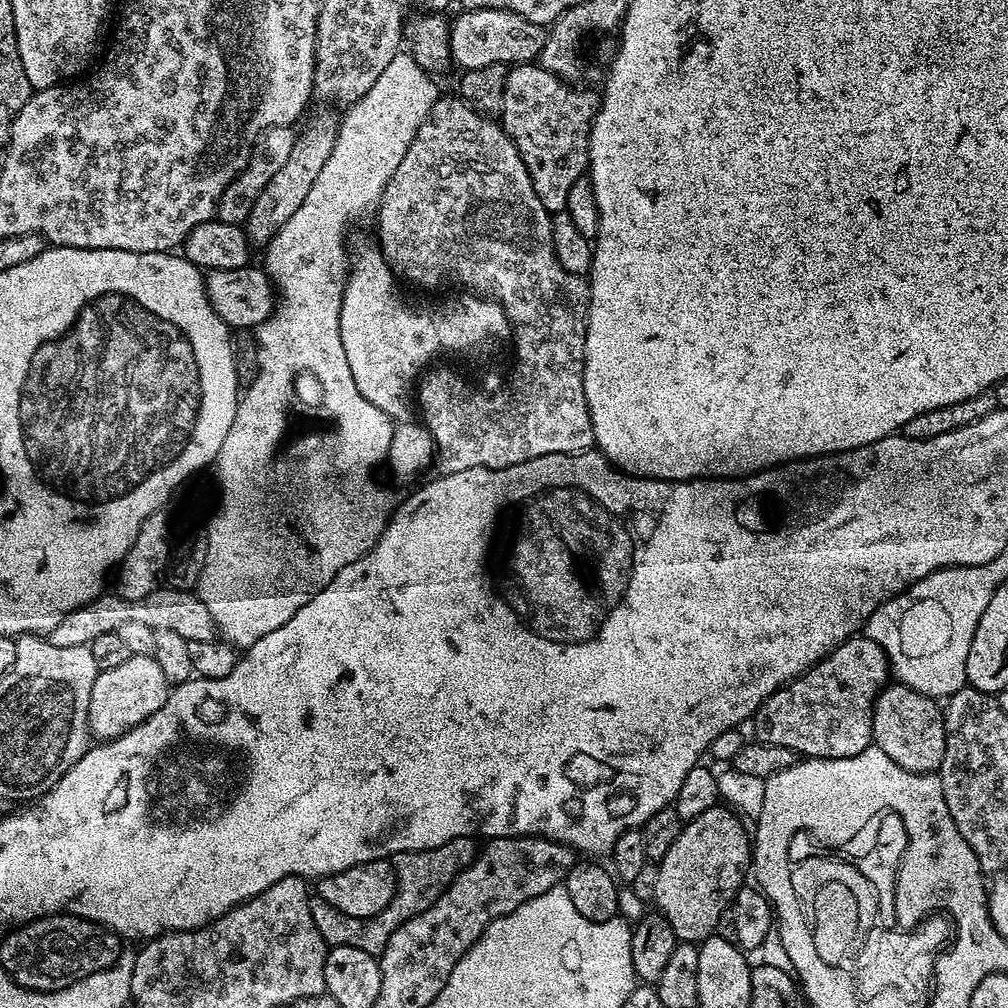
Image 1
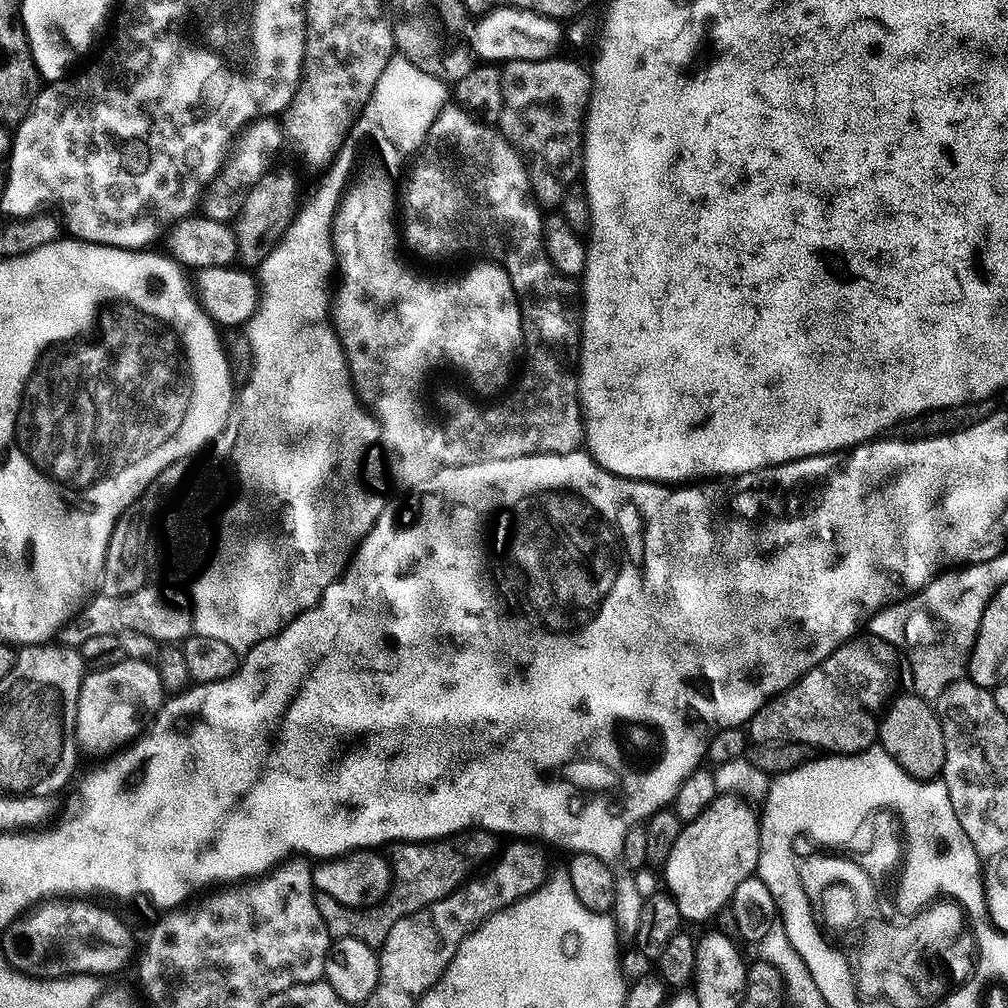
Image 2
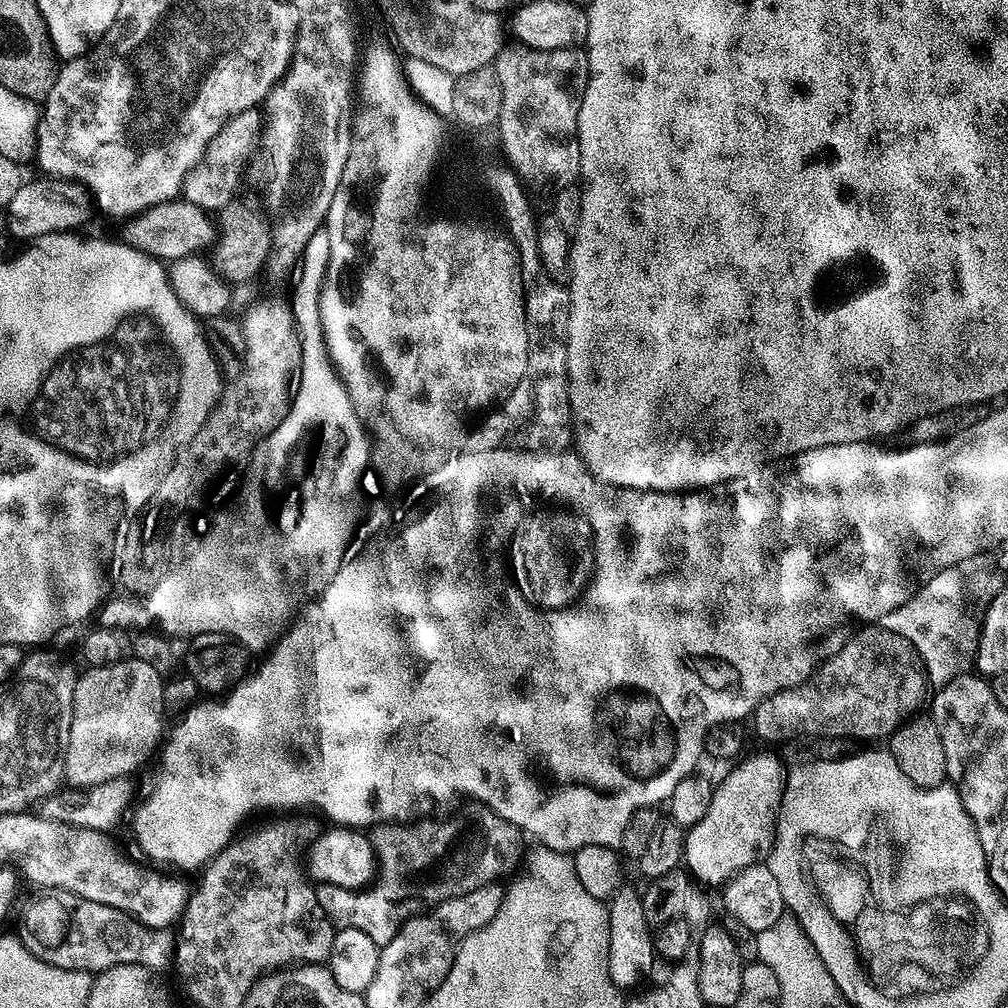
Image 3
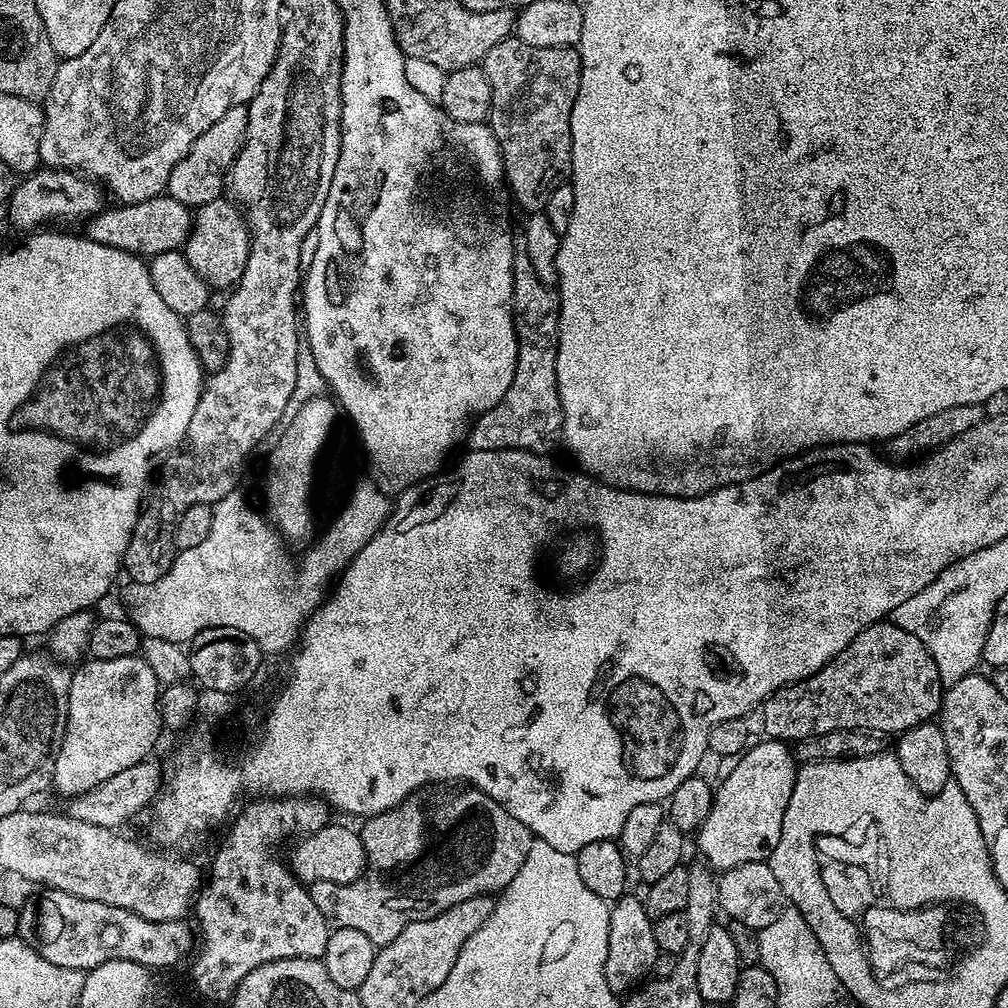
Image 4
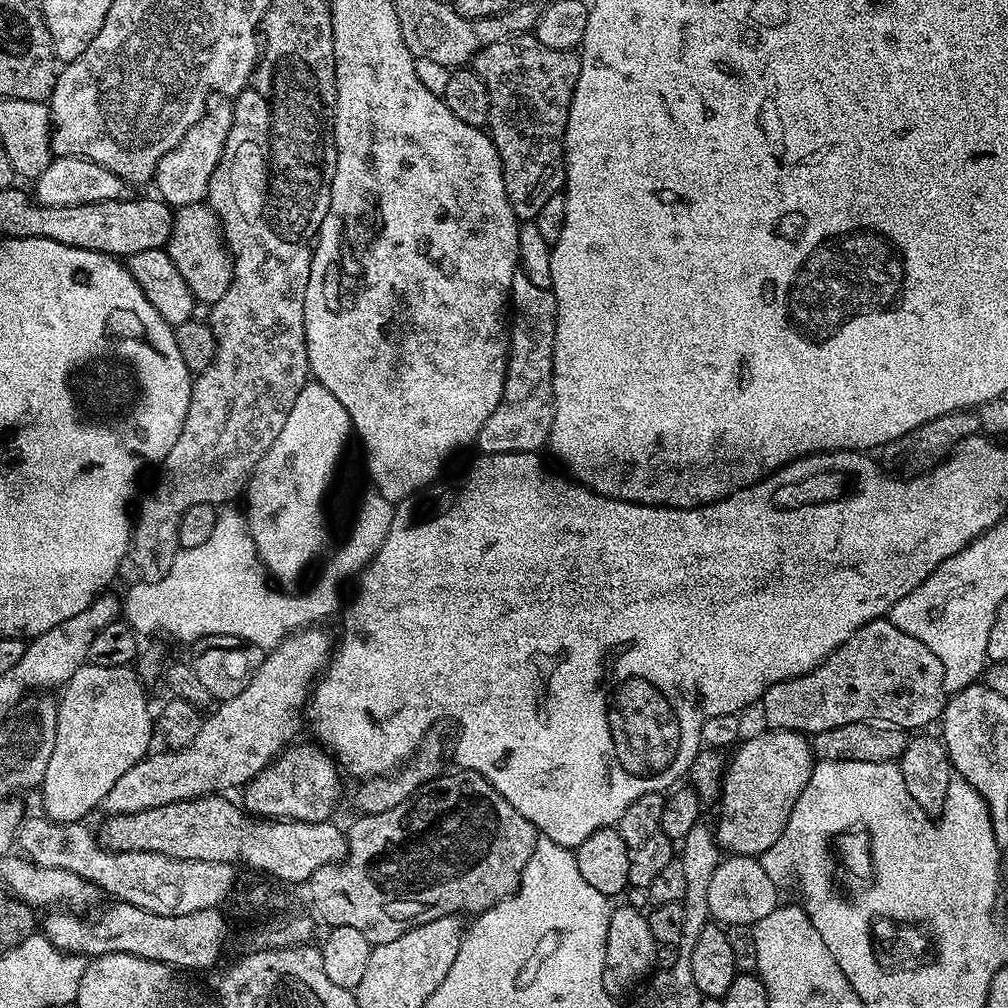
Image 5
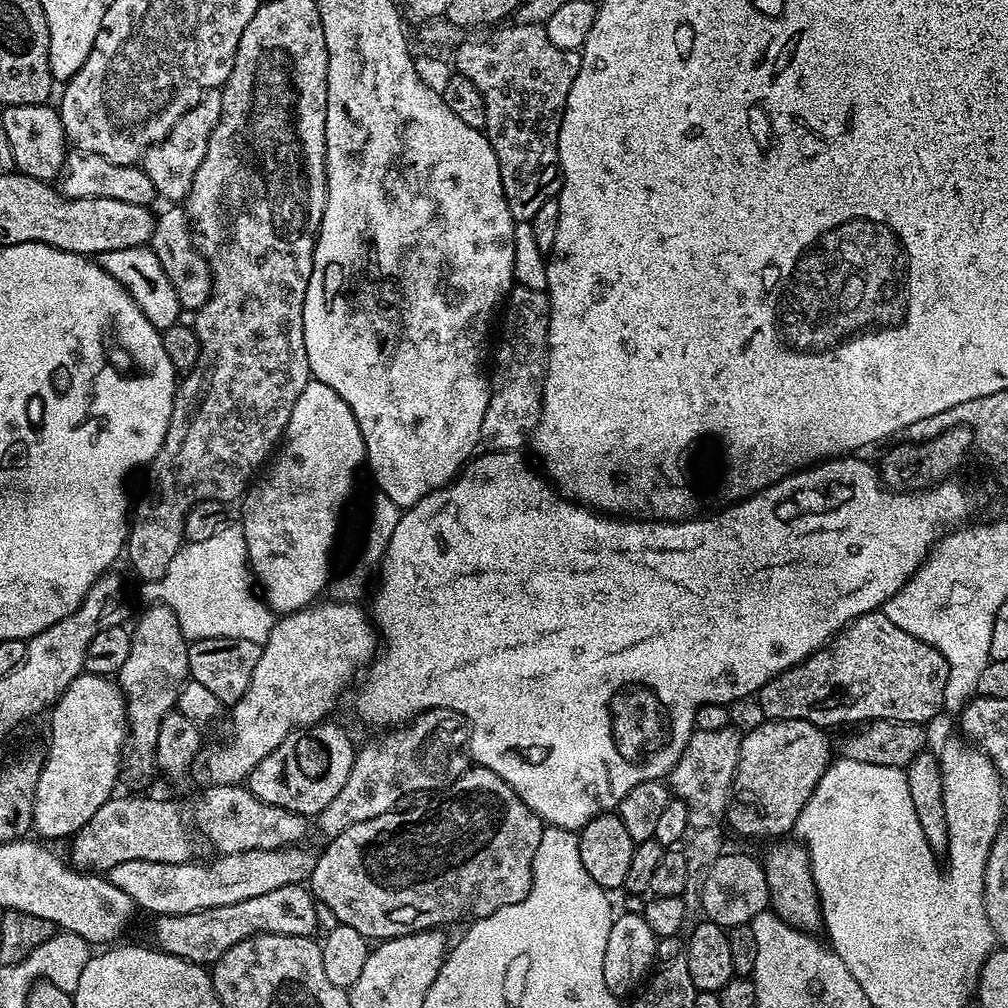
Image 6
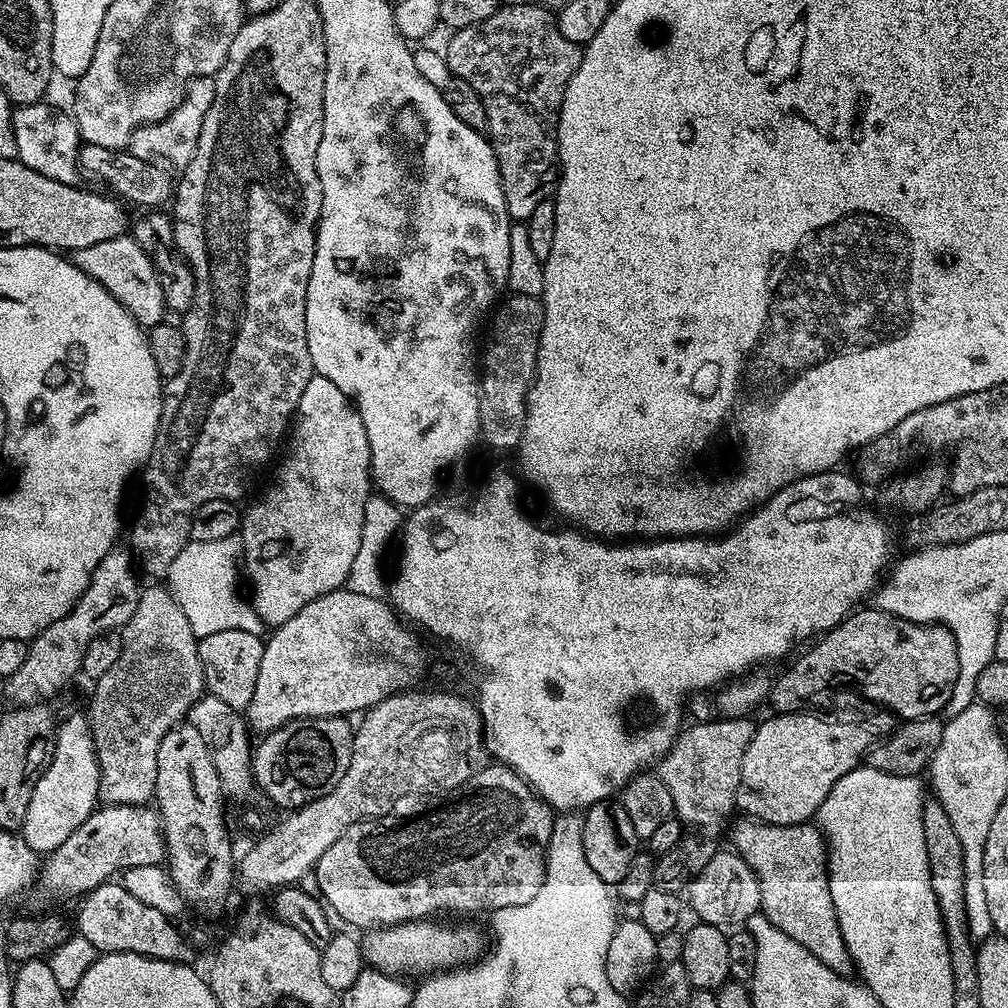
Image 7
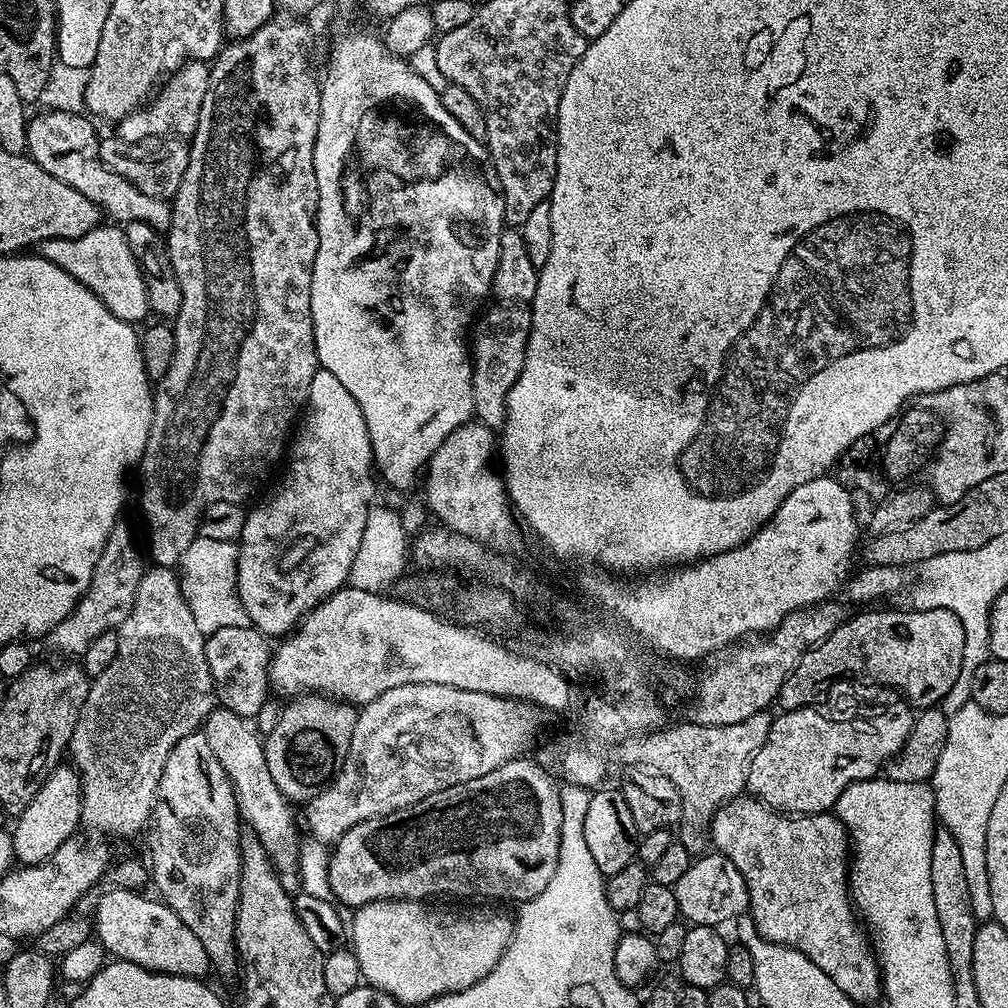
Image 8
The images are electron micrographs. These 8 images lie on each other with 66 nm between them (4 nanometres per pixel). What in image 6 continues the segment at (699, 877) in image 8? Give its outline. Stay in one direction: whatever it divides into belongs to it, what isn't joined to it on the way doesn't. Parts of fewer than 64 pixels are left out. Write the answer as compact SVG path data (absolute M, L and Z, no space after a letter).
M744 852L721 854L703 873L704 885L700 888L700 904L709 921L727 930L747 924L769 907L768 883L763 863Z

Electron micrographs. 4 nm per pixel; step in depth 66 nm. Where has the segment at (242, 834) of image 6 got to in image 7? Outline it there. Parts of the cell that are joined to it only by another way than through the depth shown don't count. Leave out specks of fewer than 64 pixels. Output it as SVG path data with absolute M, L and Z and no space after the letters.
M104 804L58 850L47 853L45 860L38 872L38 884L52 896L87 894L134 866L163 865L166 849L160 814L155 807L143 804Z

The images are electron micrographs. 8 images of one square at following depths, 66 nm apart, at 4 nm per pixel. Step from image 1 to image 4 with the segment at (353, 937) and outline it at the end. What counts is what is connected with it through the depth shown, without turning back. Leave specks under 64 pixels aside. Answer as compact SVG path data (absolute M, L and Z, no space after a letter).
M468 786L465 792L453 796L443 796L440 792L421 790L408 797L397 808L377 816L367 817L364 828L359 829L360 841L364 843L366 871L353 884L339 884L329 880L319 880L310 885L314 906L336 928L362 930L366 938L377 946L394 942L398 934L411 920L429 920L475 896L499 894L508 883L522 870L526 854L533 842L529 828L522 826L514 814L510 814L494 798L485 792Z

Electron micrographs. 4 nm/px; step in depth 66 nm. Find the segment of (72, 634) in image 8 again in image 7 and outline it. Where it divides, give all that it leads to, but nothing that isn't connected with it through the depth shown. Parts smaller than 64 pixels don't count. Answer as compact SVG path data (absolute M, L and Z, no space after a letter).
M113 548L98 562L86 591L81 594L70 614L52 622L29 643L25 665L3 683L9 703L28 707L51 699L50 696L62 689L72 675L80 672L82 657L90 642L98 634L121 629L133 616L140 600L140 585L134 578L133 557L127 549L124 551L122 548Z

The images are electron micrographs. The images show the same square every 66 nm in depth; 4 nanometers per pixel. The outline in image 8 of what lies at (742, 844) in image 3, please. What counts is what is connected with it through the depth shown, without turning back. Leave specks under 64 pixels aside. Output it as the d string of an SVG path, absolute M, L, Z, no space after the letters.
M814 706L779 715L772 721L766 742L748 761L746 788L769 808L797 816L835 809L842 792L852 783L875 777L902 750L908 736L904 732L888 736L892 716L876 716L872 724L828 724L820 720Z

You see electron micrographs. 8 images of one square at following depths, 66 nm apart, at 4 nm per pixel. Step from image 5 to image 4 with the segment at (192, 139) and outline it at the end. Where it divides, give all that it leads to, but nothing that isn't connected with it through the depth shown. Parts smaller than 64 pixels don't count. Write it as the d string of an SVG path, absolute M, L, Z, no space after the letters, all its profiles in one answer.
M241 106L226 110L226 114L222 114L222 118L218 118L218 122L214 122L214 126L210 126L210 130L196 139L194 146L186 154L186 158L182 158L182 162L178 162L178 166L174 166L168 179L167 195L173 196L178 202L187 204L193 210L221 199L226 192L228 170L244 145L247 125L247 107Z

